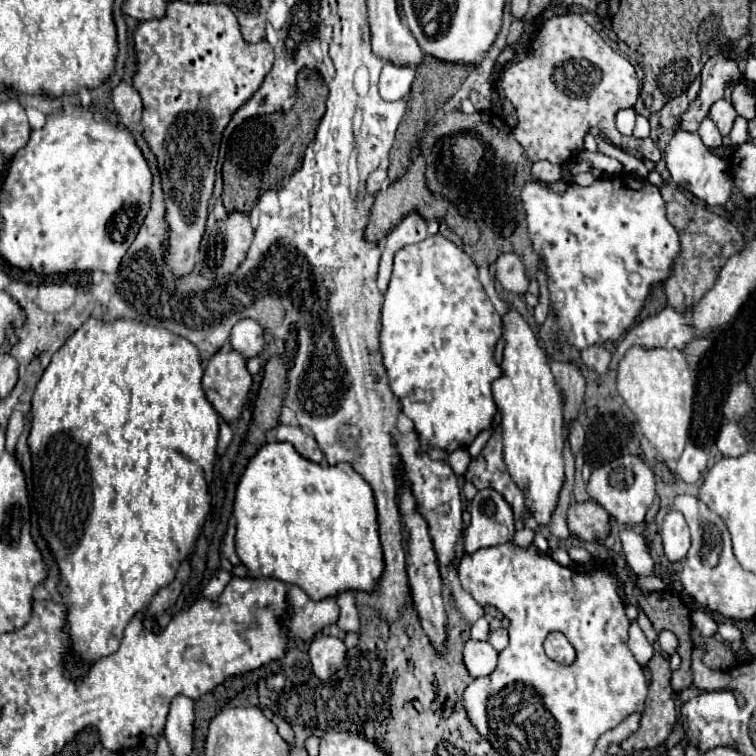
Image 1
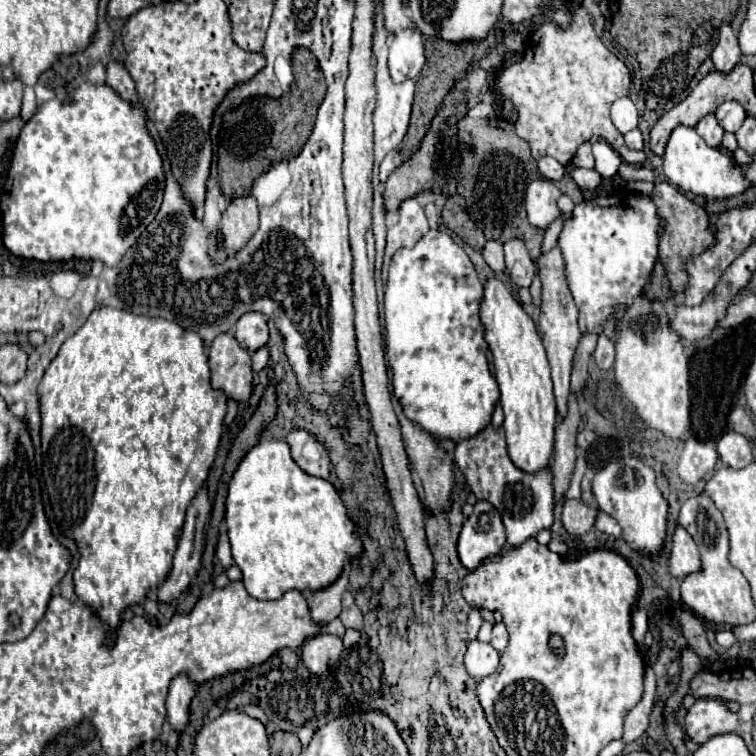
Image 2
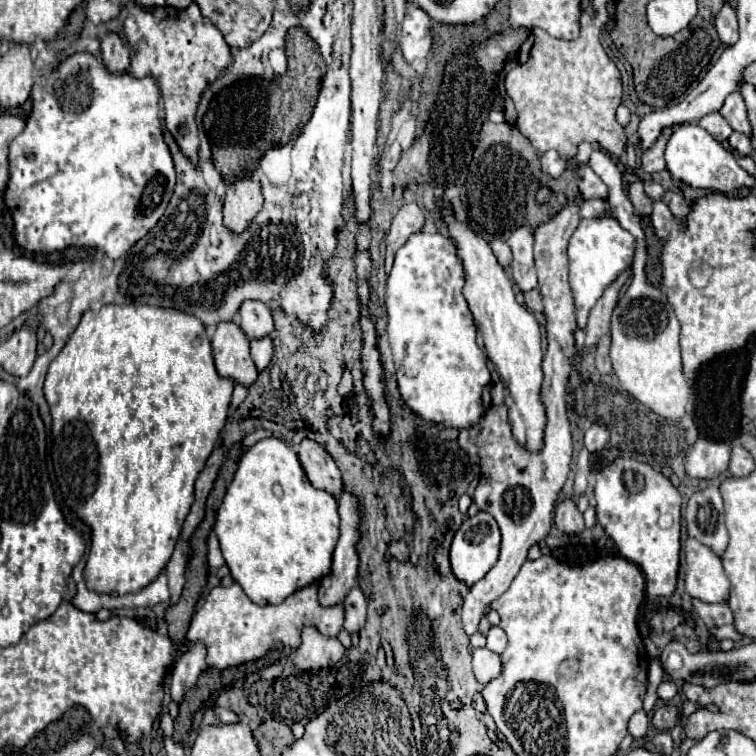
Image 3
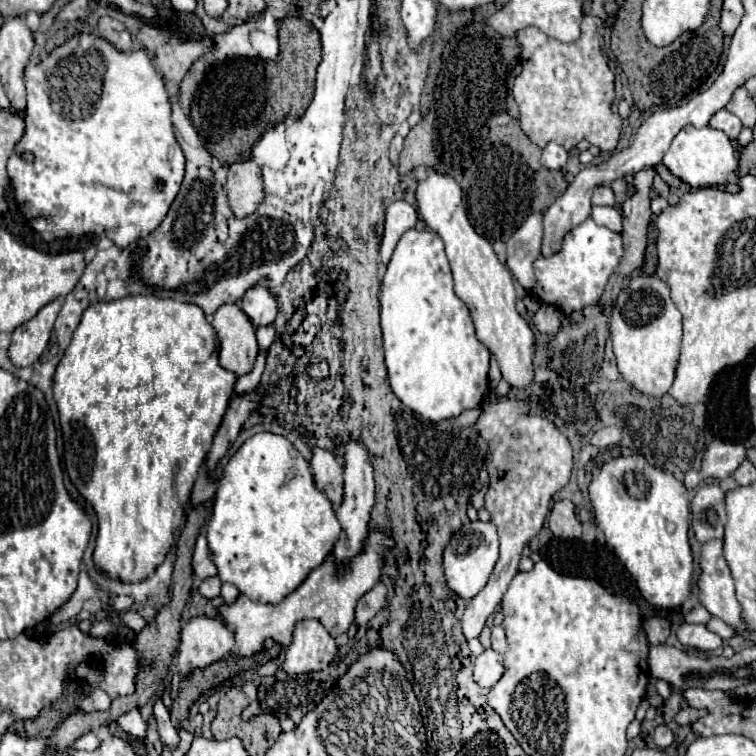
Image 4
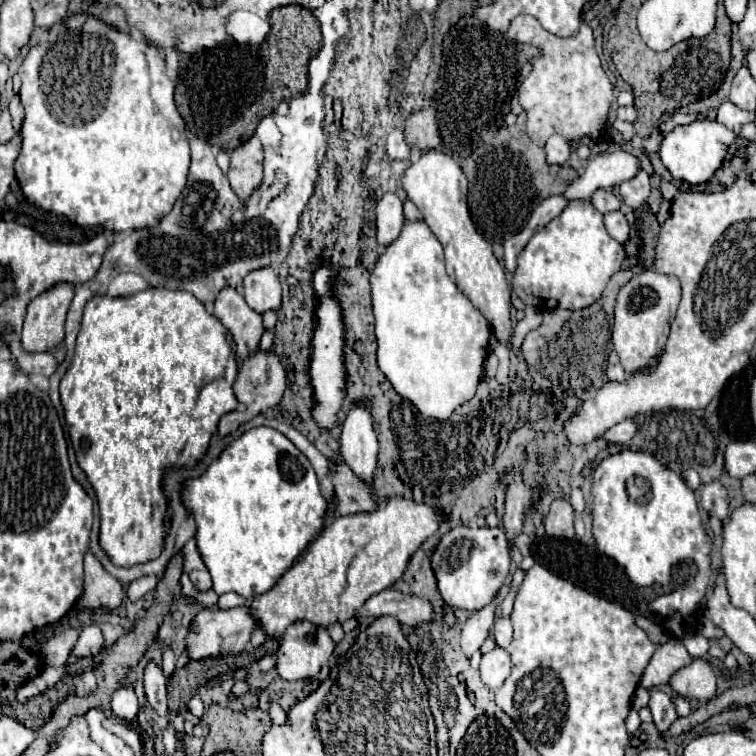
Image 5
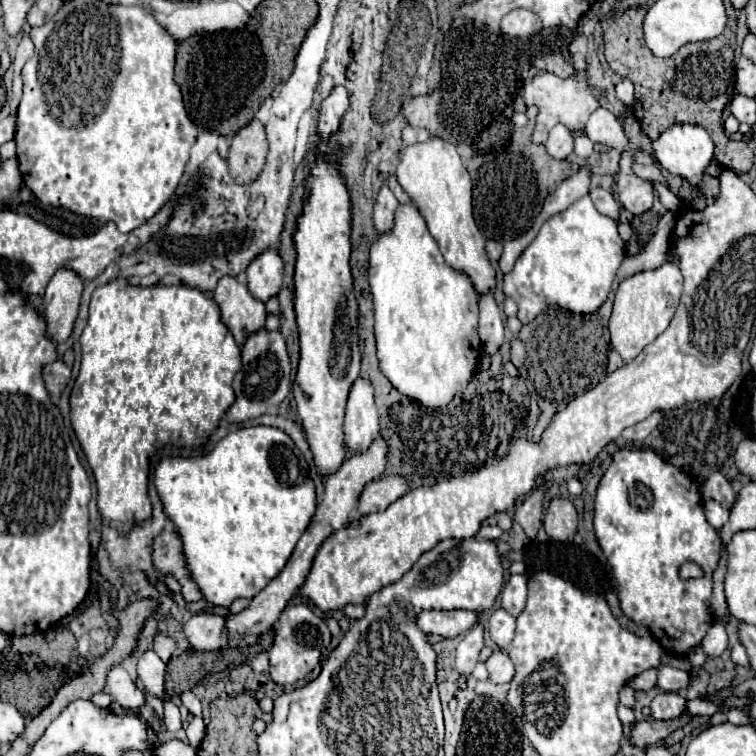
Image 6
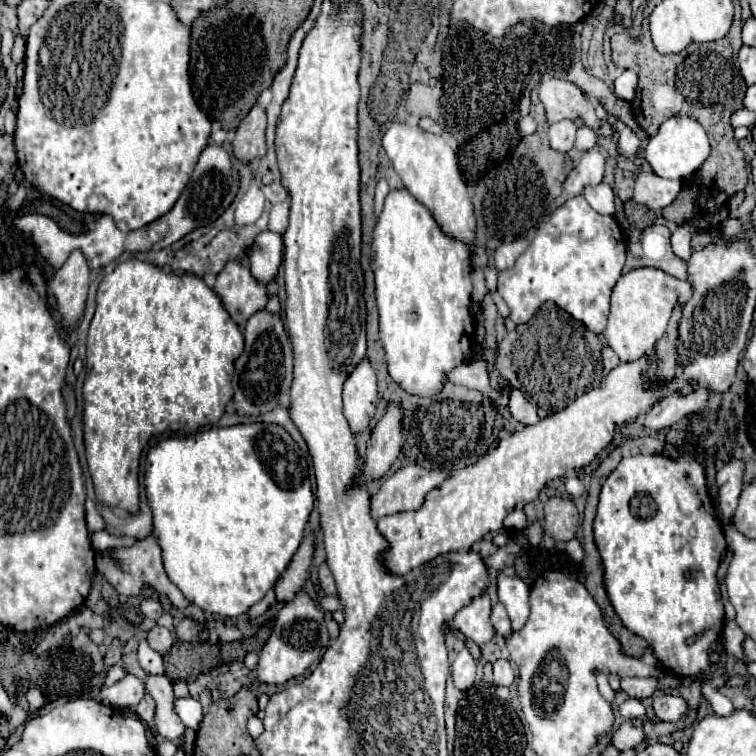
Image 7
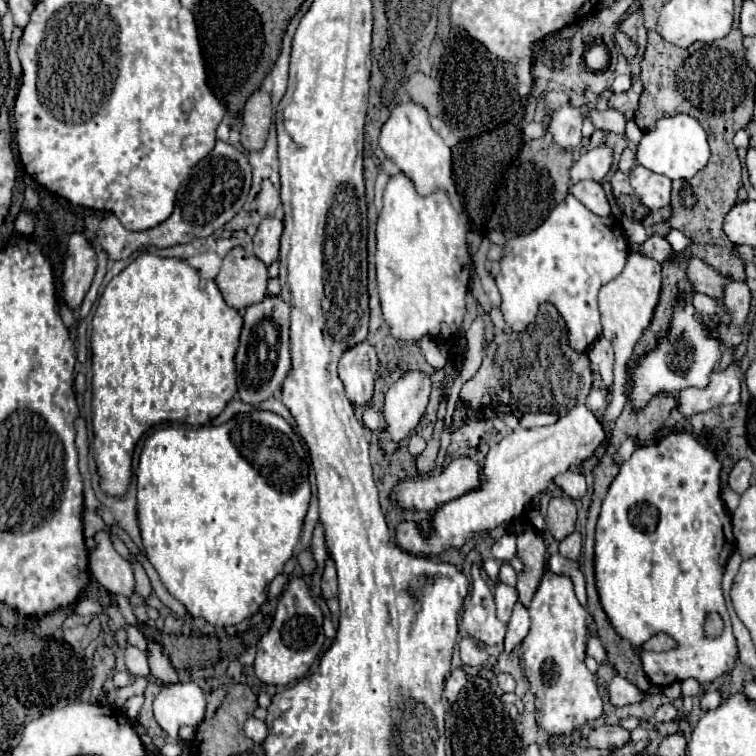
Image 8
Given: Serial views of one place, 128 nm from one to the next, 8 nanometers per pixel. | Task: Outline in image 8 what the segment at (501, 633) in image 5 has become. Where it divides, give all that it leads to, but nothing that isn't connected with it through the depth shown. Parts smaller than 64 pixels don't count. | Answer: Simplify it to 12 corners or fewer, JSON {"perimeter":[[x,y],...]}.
{"perimeter":[[496,584],[496,614],[510,620],[518,602],[516,588]]}

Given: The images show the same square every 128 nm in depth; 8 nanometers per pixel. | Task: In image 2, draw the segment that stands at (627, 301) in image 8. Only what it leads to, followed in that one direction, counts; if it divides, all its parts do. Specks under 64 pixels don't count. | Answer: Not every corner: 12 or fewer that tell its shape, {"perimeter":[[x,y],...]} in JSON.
{"perimeter":[[658,300],[616,320],[616,382],[668,438],[690,428],[688,358]]}

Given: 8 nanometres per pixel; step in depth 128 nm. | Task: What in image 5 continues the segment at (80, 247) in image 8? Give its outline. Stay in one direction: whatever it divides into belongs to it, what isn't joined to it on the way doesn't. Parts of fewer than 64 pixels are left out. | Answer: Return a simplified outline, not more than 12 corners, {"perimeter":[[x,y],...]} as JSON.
{"perimeter":[[54,284],[28,304],[22,346],[64,340],[74,286]]}

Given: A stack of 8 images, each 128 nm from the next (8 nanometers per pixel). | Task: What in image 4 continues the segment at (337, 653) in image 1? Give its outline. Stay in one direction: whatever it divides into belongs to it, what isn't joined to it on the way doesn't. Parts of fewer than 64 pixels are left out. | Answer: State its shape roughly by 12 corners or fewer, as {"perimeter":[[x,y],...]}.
{"perimeter":[[302,620],[286,650],[288,676],[318,672],[334,660],[334,638]]}

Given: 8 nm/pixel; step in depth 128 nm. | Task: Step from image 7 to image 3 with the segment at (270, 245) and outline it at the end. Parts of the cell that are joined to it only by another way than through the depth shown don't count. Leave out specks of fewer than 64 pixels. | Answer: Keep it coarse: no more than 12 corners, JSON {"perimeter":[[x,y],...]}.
{"perimeter":[[244,300],[240,326],[248,338],[274,330],[272,310],[260,300]]}

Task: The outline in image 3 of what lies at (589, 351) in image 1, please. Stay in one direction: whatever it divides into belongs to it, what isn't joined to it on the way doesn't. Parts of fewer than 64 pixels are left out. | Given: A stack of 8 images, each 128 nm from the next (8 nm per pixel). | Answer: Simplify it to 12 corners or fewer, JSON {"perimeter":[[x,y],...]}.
{"perimeter":[[604,334],[596,350],[596,368],[602,374],[612,372],[608,356],[610,334]]}

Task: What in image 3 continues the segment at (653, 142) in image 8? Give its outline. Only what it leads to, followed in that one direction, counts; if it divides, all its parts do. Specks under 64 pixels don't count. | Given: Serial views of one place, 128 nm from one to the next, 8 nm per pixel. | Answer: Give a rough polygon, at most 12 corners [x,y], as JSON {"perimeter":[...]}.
{"perimeter":[[698,124],[666,144],[672,178],[732,194],[754,186],[736,156]]}

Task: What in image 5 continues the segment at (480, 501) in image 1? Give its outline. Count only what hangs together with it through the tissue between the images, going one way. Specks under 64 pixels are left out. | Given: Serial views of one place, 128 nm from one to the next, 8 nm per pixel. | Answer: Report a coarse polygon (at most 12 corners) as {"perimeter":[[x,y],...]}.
{"perimeter":[[500,528],[448,530],[432,552],[442,600],[476,612],[502,588]]}

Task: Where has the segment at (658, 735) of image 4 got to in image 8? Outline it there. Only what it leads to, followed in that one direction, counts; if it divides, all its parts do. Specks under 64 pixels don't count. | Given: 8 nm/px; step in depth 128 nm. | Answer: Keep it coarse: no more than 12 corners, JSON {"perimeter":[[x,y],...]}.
{"perimeter":[[664,704],[656,710],[658,722],[670,722],[676,718],[676,708]]}

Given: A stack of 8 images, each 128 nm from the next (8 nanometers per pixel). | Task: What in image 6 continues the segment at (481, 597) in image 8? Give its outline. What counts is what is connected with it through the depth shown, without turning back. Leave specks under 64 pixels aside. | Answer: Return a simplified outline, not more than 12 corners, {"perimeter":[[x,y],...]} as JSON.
{"perimeter":[[472,610],[420,612],[426,634],[456,638],[478,624]]}

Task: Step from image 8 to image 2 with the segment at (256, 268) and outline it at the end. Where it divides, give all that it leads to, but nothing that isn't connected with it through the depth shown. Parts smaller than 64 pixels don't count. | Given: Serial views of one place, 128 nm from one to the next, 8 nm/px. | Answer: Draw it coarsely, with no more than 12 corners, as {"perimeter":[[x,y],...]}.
{"perimeter":[[230,332],[208,348],[212,388],[248,400],[250,352]]}

